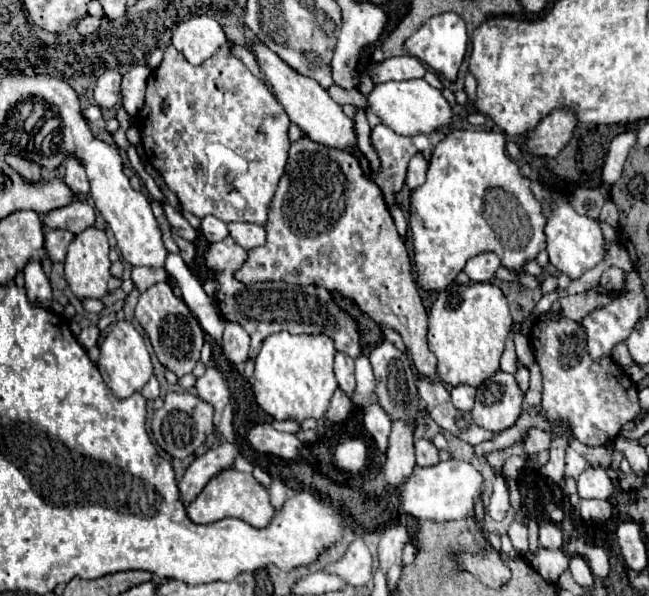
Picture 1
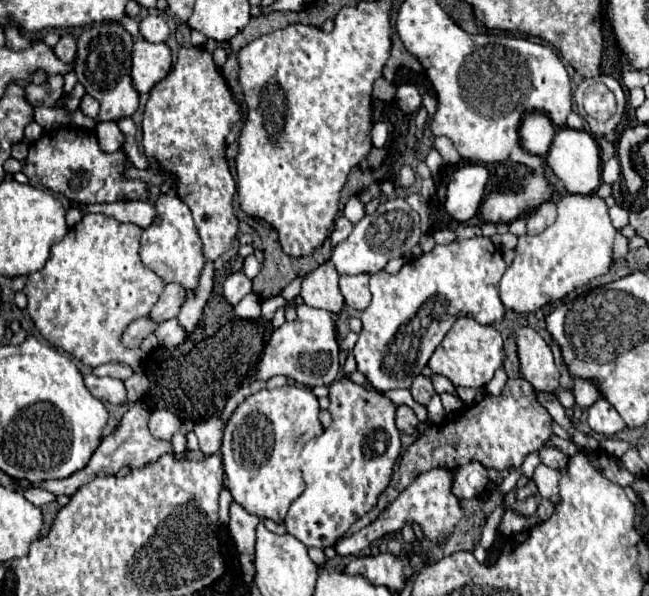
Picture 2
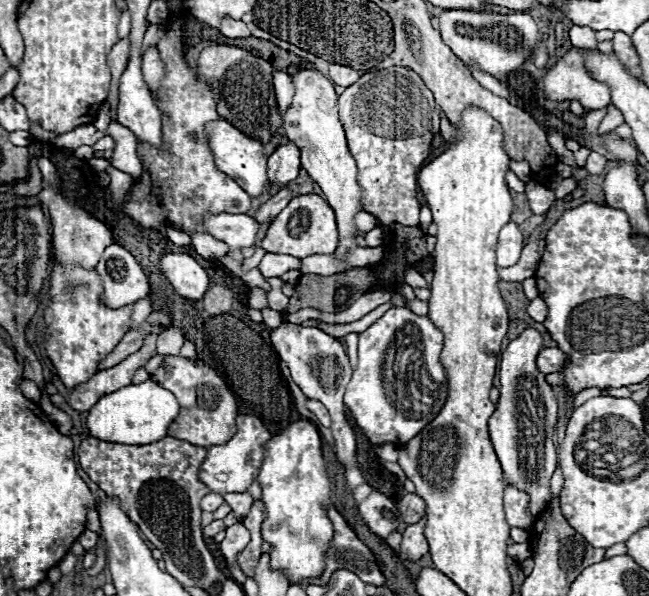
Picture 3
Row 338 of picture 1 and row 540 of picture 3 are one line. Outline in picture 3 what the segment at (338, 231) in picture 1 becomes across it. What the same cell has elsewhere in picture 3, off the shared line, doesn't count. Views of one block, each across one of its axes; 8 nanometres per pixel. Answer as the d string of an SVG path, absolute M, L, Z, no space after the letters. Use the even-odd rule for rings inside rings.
M422 518L416 524L410 524L404 534L402 534L402 552L400 558L404 560L420 560L422 554L428 552L428 542L424 536L424 528L426 528L426 518Z

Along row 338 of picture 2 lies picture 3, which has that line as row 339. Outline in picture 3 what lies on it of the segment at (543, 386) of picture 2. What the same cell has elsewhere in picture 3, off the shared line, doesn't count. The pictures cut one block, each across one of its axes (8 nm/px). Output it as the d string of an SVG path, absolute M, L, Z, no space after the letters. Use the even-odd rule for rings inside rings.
M534 328L524 330L508 344L500 360L500 402L488 420L490 438L504 470L504 482L530 496L530 512L534 516L538 516L552 500L550 478L556 470L556 448L548 438L546 416L554 408L552 404L558 408L558 400L552 386L546 382L546 374L536 366L540 348L542 334Z

